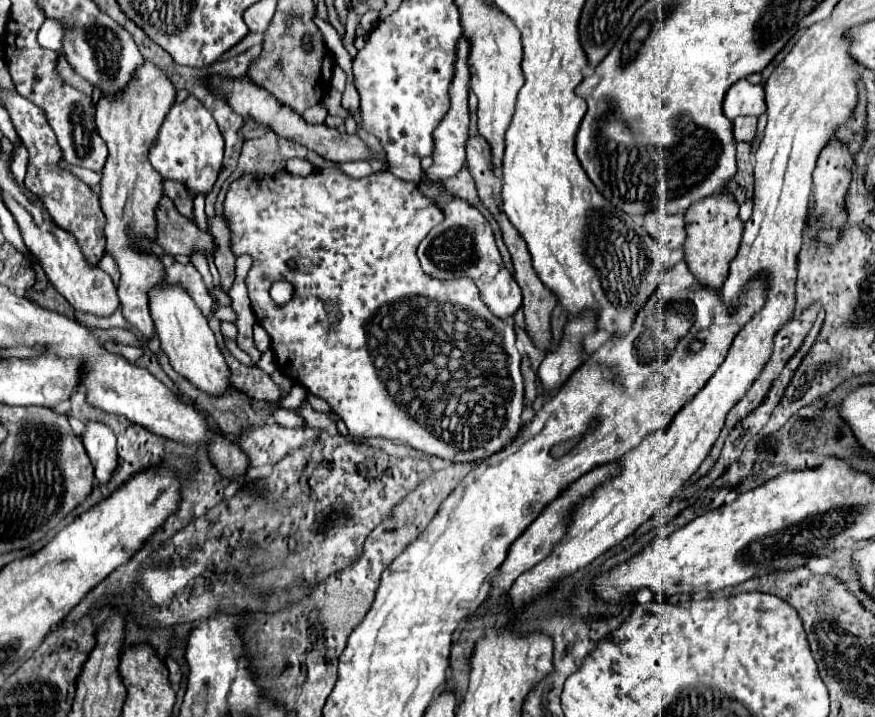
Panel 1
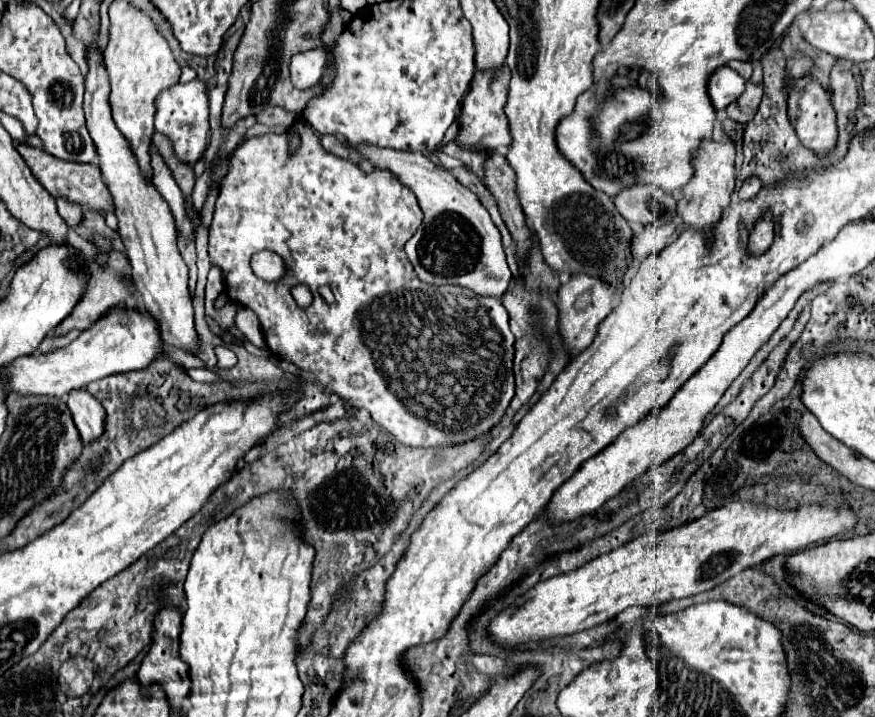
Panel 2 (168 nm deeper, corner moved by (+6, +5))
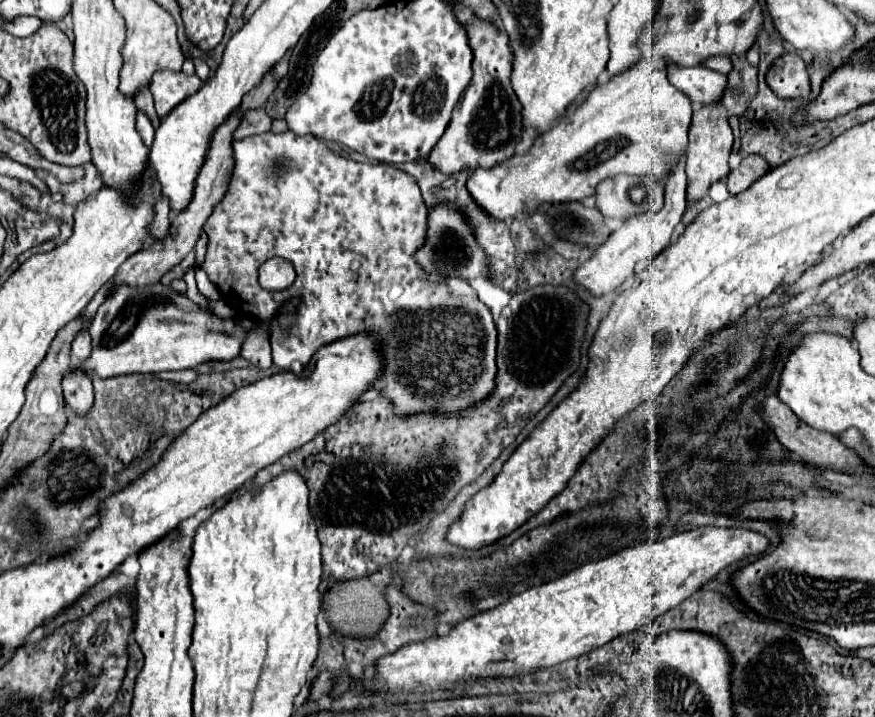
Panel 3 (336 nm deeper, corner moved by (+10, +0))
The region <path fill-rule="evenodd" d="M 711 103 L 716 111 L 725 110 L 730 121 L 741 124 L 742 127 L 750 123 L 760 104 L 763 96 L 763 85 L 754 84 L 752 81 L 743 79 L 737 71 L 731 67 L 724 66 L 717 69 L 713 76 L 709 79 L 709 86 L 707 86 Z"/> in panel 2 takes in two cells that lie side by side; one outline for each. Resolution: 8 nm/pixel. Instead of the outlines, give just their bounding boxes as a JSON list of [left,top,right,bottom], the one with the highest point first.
[[707,66,747,111],[725,80,763,127]]

